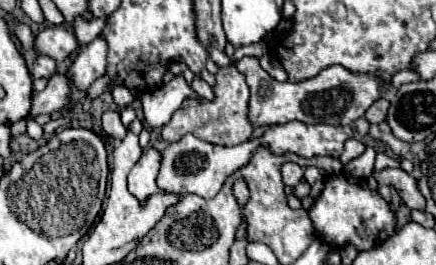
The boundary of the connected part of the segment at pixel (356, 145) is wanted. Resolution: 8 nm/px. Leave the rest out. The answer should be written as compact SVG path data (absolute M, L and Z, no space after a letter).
M349 139L349 141L345 143L345 149L343 149L339 161L341 161L343 165L347 165L347 161L355 159L355 157L361 155L365 149L366 146L362 144L361 141L357 141L357 139Z

